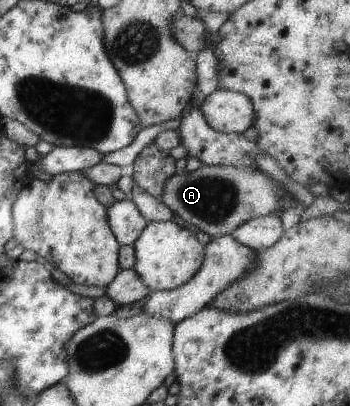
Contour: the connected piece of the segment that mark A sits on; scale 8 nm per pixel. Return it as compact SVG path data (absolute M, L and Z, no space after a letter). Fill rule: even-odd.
M201 165L190 173L173 174L164 185L160 199L186 226L214 238L229 234L232 229L254 217L275 212L280 205L278 197L284 193L282 188L257 167Z

